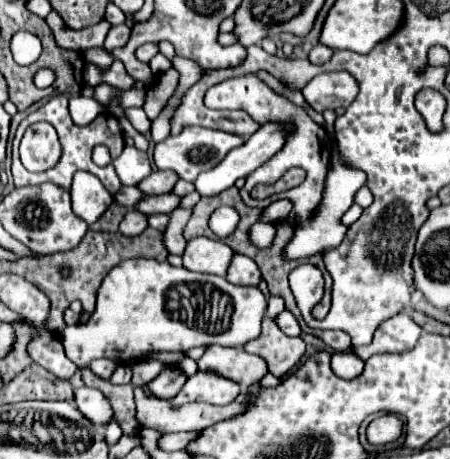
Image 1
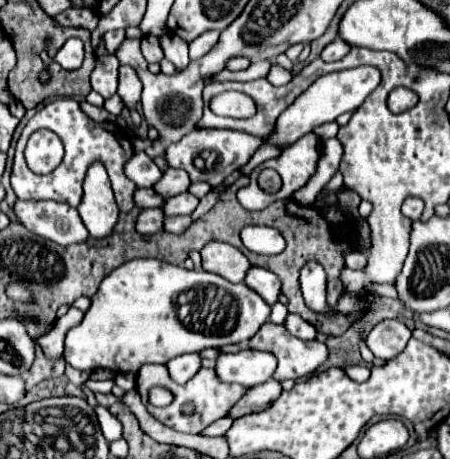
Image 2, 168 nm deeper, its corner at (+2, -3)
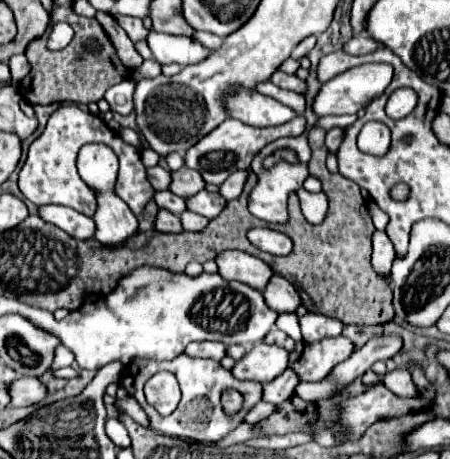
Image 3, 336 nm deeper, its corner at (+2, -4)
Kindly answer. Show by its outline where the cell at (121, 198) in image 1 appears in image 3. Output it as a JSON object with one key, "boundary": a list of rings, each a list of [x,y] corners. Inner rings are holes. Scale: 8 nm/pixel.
{"boundary":[[[170,190],[156,192],[154,194],[154,200],[158,202],[160,208],[166,208],[166,210],[170,210],[174,214],[182,214],[186,210],[186,200],[180,198],[180,196],[176,196],[176,194],[172,194]]]}

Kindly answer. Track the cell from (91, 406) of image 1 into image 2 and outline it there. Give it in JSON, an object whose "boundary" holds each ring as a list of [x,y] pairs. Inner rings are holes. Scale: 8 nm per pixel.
{"boundary":[[[96,405],[94,411],[96,411],[96,415],[98,415],[100,429],[102,429],[102,433],[104,433],[104,437],[106,437],[108,441],[114,441],[114,439],[122,437],[122,425],[120,425],[120,421],[118,421],[106,407]]]}

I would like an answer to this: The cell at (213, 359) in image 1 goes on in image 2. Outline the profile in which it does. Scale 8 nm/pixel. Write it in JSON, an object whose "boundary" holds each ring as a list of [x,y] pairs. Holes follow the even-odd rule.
{"boundary":[[[244,349],[238,353],[222,353],[216,359],[216,375],[224,383],[238,383],[244,387],[254,387],[266,383],[276,369],[276,357],[266,351]]]}

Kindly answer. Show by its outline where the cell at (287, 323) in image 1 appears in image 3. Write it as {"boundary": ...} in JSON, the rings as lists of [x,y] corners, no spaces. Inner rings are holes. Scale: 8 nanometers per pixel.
{"boundary":[[[310,312],[310,314],[300,318],[300,328],[302,328],[302,336],[304,336],[306,342],[316,342],[316,340],[322,340],[322,338],[340,336],[342,330],[346,328],[346,324],[338,318]]]}

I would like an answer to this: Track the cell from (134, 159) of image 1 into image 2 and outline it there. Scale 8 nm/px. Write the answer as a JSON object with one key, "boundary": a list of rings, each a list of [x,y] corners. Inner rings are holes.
{"boundary":[[[136,153],[124,163],[124,175],[136,183],[136,187],[152,187],[162,177],[162,171],[146,153]]]}

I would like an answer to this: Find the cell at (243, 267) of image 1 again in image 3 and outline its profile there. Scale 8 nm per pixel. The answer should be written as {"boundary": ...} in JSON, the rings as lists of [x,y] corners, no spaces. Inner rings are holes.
{"boundary":[[[276,274],[272,276],[270,284],[266,286],[264,290],[264,296],[266,296],[266,304],[276,310],[278,314],[284,314],[284,312],[296,312],[298,306],[302,304],[302,298],[296,290],[294,284],[290,284],[284,276]]]}

